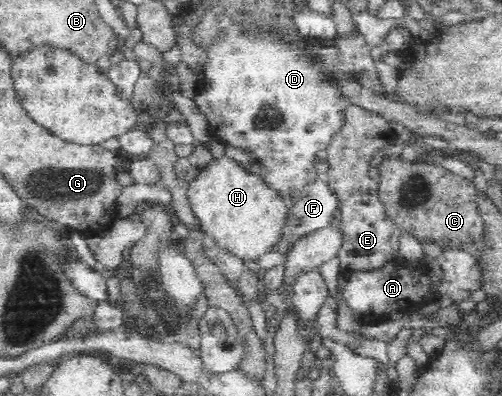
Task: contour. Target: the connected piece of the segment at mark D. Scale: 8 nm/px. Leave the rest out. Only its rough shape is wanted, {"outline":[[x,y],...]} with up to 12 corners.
{"outline":[[235,22],[193,98],[285,200],[344,127],[341,49]]}

